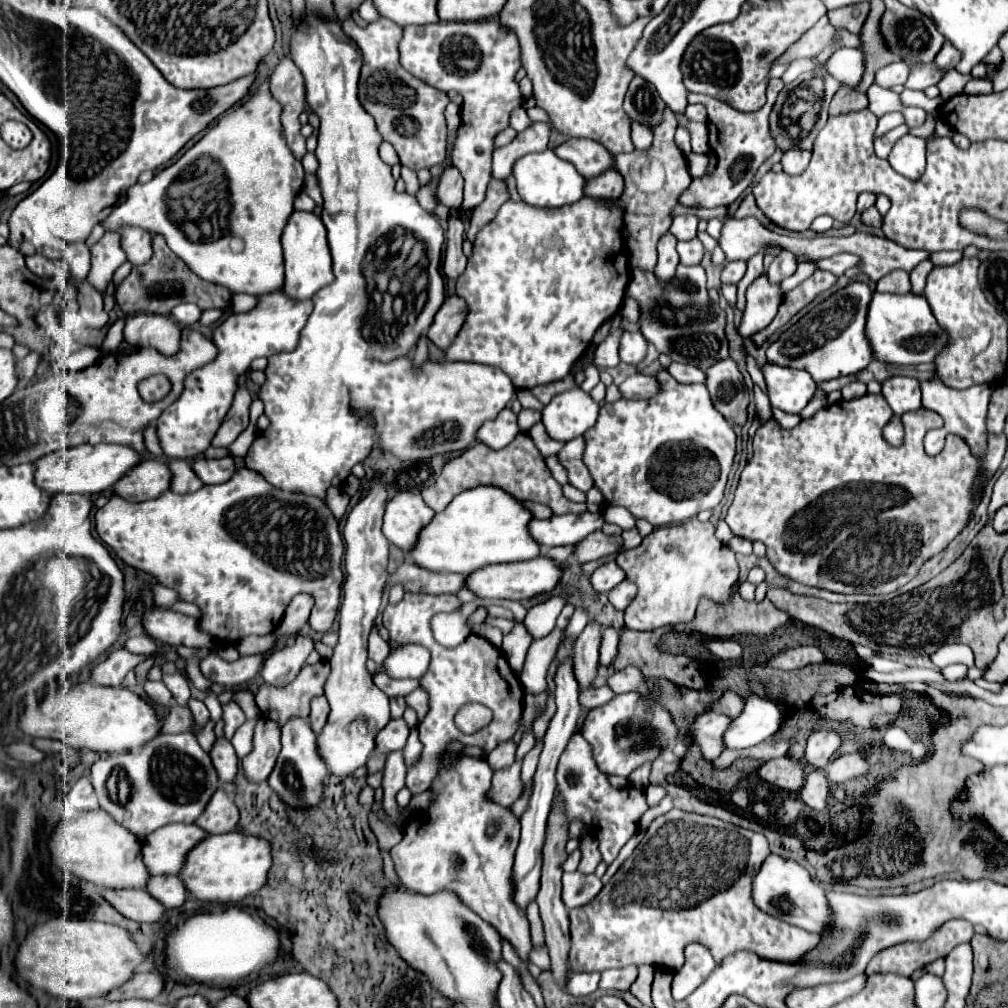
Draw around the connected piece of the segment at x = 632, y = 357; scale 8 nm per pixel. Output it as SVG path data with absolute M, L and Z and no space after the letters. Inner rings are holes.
M623 331L621 343L619 343L619 355L621 355L623 363L637 365L645 357L645 351L647 351L647 341L639 331L635 331L635 333Z

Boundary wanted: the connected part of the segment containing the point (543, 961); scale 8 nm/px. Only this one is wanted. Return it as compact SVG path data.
M533 949L531 951L531 961L537 965L537 967L541 967L541 969L549 969L549 953L547 953L547 949Z

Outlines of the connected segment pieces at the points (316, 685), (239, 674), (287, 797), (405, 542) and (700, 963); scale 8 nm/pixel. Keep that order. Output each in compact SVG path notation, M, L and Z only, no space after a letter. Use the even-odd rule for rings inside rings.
M319 661L315 665L303 665L301 673L295 677L295 681L291 681L289 685L285 687L273 687L273 685L261 685L257 695L255 695L255 701L261 709L263 715L269 713L269 719L275 721L277 725L283 725L289 717L307 717L309 715L309 701L315 697L315 695L323 695L323 685L329 677L329 663L327 661Z
M213 653L201 661L201 673L209 681L215 681L219 685L237 687L259 673L261 661L263 661L261 655L249 655L249 657L239 657L237 661L229 663Z
M289 719L281 727L281 753L277 759L277 765L273 773L269 775L269 785L273 787L279 797L293 807L311 807L317 805L321 799L321 789L323 789L323 779L327 779L329 771L323 763L323 759L317 755L317 745L315 745L315 733L309 727L307 719Z
M397 493L385 509L383 535L403 553L411 553L417 545L419 531L433 519L435 511L425 505L419 495Z
M689 943L685 947L685 965L673 975L673 997L685 999L689 997L709 973L713 973L715 961L709 949L705 949L701 943Z

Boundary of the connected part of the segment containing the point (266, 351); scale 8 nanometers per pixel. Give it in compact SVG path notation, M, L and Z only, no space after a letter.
M283 291L267 293L257 299L259 305L253 311L239 315L233 313L214 330L213 342L217 343L219 355L215 361L187 375L181 397L160 415L156 432L159 445L167 457L191 459L203 453L211 445L215 431L231 407L237 389L237 377L249 369L251 361L257 357L271 357L273 353L281 351L293 351L297 347L299 331L307 323L313 303L293 301Z

